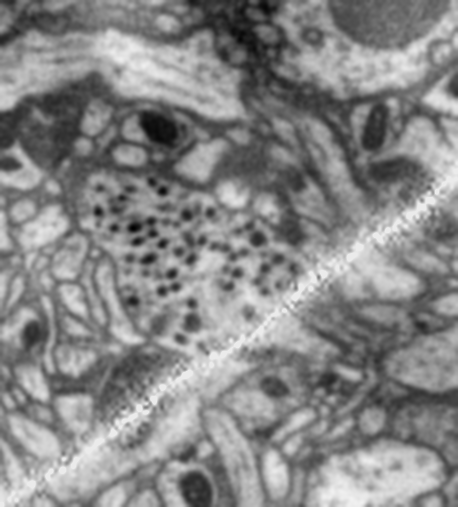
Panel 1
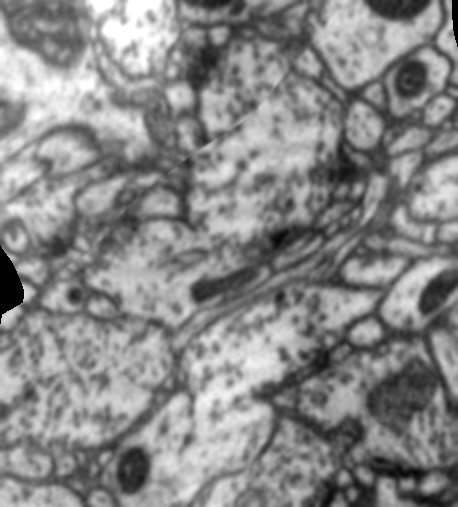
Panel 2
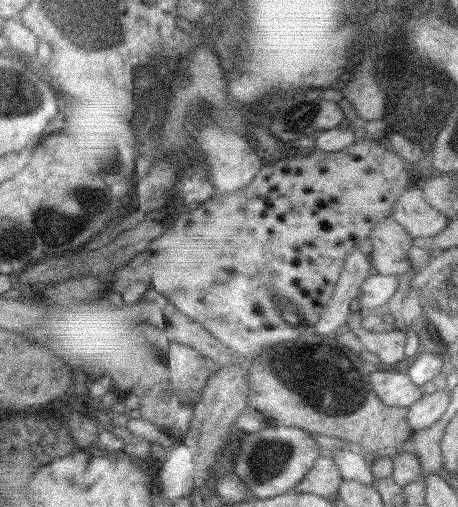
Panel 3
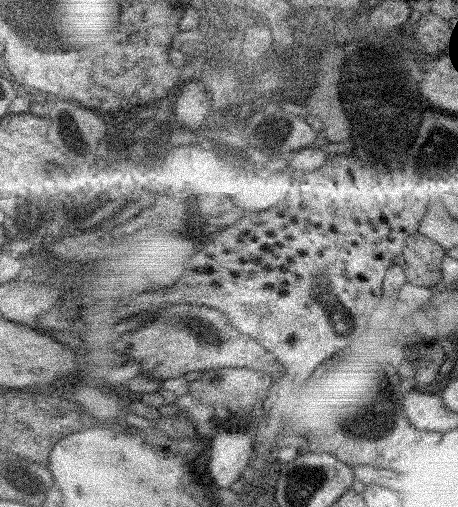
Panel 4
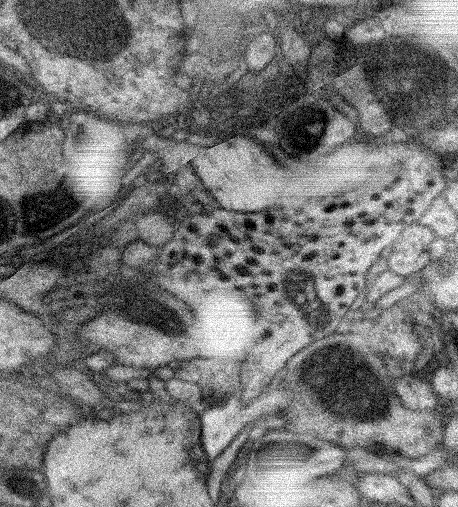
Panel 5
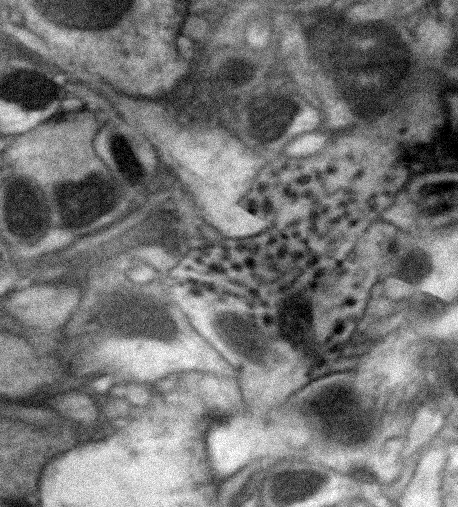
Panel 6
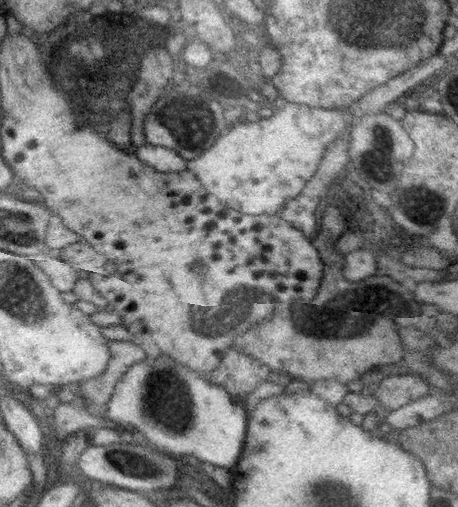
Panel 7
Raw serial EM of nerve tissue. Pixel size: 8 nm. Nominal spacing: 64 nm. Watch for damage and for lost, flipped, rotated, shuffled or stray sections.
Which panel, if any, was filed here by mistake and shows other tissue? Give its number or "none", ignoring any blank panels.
2

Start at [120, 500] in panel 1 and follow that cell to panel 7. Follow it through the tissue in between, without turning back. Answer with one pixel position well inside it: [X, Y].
[53, 505]

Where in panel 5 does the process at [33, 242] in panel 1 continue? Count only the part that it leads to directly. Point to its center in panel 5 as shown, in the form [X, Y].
[445, 221]

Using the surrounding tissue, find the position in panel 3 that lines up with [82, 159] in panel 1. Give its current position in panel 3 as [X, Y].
[388, 141]

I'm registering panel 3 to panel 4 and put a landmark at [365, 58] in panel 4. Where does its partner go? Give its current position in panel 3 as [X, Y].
[395, 32]

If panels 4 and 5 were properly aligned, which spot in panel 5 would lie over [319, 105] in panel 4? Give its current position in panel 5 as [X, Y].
[356, 93]

